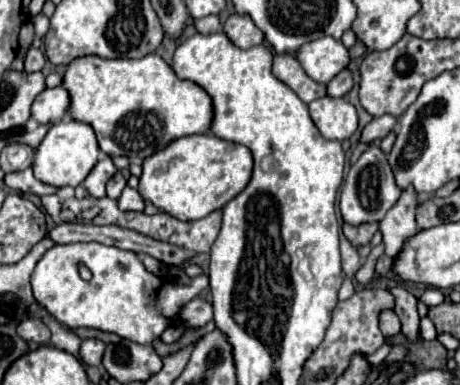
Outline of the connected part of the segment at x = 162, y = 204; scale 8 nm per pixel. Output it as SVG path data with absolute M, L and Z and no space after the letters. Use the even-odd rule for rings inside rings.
M195 134L179 138L145 158L139 192L177 220L201 220L233 200L249 184L251 172L253 156L247 146L225 142L213 134Z

